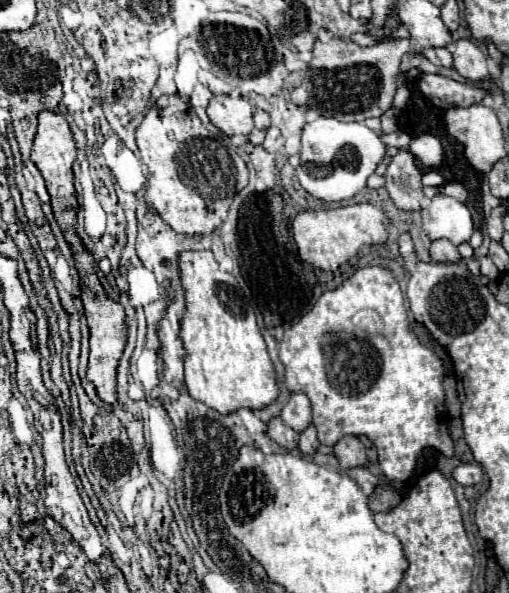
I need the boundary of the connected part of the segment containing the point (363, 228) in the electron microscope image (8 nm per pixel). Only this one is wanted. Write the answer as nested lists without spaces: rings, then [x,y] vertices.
[[[352,204],[336,210],[306,210],[300,212],[292,222],[294,240],[302,260],[322,270],[336,270],[348,262],[364,244],[386,242],[384,212],[372,204]]]

